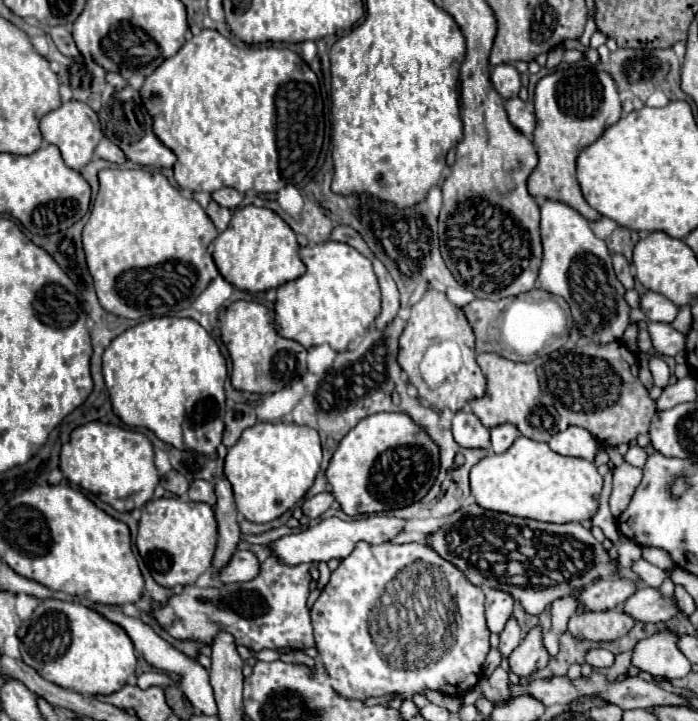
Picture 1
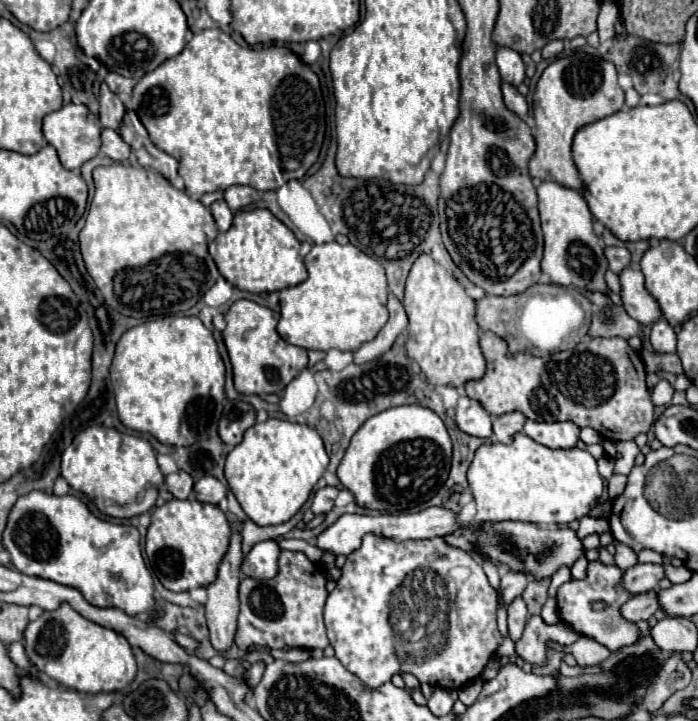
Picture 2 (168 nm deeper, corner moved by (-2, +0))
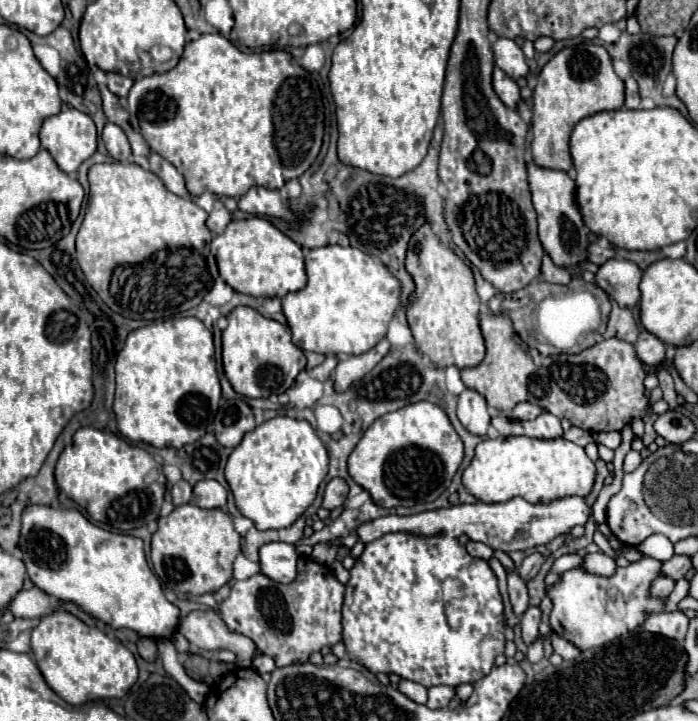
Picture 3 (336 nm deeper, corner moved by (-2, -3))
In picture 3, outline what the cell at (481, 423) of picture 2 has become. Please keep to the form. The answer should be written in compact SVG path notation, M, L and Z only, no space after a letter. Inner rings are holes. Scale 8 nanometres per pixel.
M465 388L459 394L459 406L457 406L457 416L463 422L463 426L469 432L475 432L477 436L485 436L487 428L491 424L491 416L487 412L487 402L485 398L471 388Z

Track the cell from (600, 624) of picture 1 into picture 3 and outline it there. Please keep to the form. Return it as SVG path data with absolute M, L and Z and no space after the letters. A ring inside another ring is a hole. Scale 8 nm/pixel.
M661 574L661 576L655 578L655 584L651 584L651 594L667 598L671 594L673 586L675 586L675 580L669 578L669 576L665 576L665 574Z

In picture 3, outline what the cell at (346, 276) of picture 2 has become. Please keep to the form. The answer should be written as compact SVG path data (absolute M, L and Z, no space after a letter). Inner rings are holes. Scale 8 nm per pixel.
M323 246L305 256L305 270L309 282L303 290L285 296L285 318L293 334L293 344L305 352L319 354L363 354L371 350L387 334L387 326L401 302L401 282L389 272L387 266L377 264L369 254L357 248Z

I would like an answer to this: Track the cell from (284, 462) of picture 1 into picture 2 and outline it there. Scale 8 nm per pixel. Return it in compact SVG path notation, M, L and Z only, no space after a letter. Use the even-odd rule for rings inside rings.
M267 419L247 429L243 441L227 455L225 479L251 521L257 525L279 525L289 521L303 507L327 463L329 457L323 441L313 427Z

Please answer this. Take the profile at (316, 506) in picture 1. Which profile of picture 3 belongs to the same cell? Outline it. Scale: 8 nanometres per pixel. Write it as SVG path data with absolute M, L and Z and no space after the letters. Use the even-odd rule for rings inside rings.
M333 478L327 488L325 488L325 494L323 494L323 508L327 510L333 510L337 506L341 506L345 502L349 494L349 486L343 478Z

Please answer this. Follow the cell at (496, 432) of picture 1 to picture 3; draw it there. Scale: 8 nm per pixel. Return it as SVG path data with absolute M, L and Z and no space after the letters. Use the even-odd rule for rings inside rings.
M523 402L523 404L517 404L517 406L509 412L509 416L511 416L513 420L533 420L533 418L539 416L541 412L543 412L541 406L537 406L537 404L529 404L529 402Z

